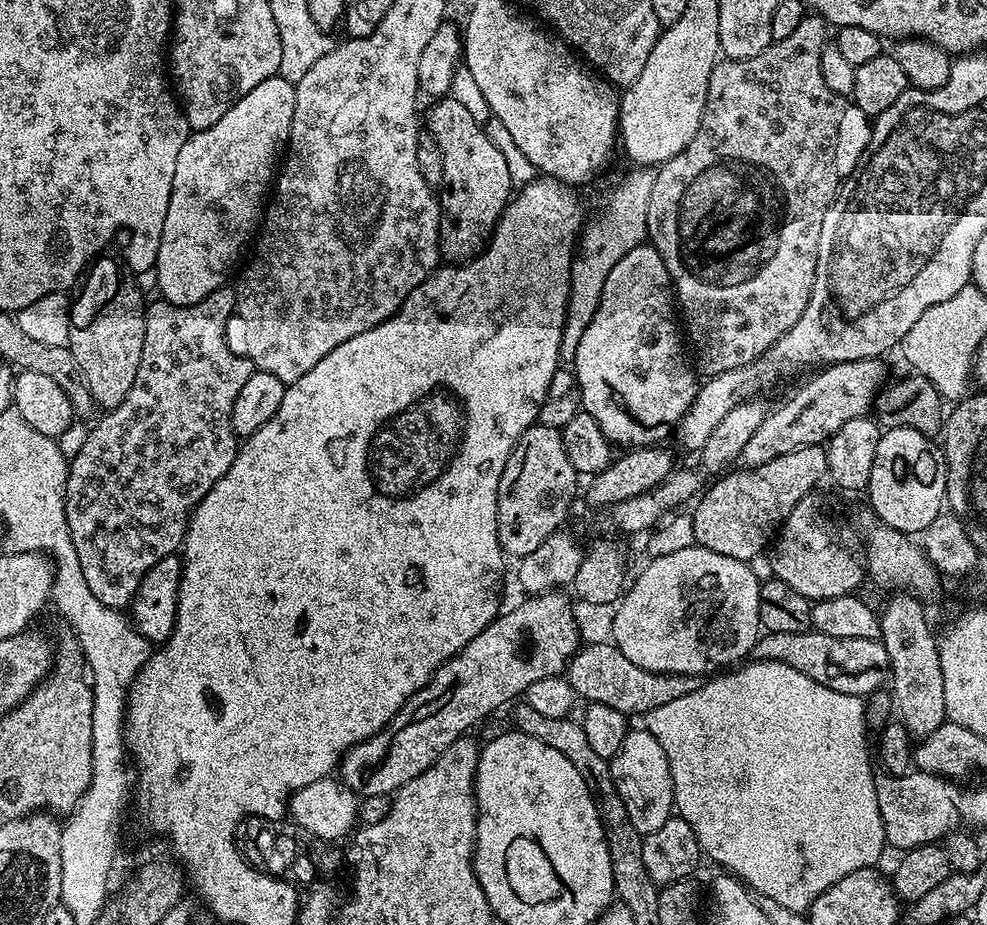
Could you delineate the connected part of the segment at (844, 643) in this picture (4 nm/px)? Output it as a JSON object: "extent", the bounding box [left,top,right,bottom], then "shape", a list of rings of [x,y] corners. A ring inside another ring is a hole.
{"extent":[750,630,890,698],"shape":[[[815,630],[798,634],[764,632],[752,647],[750,656],[753,661],[782,662],[798,670],[798,674],[806,674],[806,678],[814,678],[814,682],[830,690],[838,690],[838,694],[861,698],[868,698],[871,692],[878,691],[883,684],[885,687],[890,676],[888,654],[880,640],[834,638]]]}

